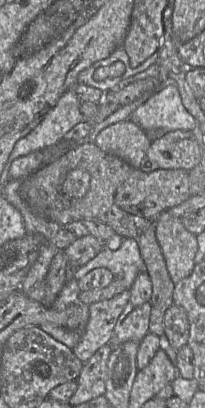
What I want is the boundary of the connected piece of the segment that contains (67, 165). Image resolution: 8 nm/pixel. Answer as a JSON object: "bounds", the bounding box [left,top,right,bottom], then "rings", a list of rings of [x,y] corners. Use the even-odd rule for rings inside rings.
{"bounds":[19,143,175,336],"rings":[[[83,143],[73,147],[63,156],[24,179],[19,188],[19,194],[31,210],[58,223],[62,228],[74,221],[93,219],[110,226],[119,237],[135,240],[152,282],[149,332],[162,336],[164,335],[165,312],[174,304],[175,284],[170,278],[161,247],[156,238],[154,220],[148,220],[124,211],[115,203],[114,199],[118,186],[127,179],[132,169],[127,162],[103,152],[94,143]],[[77,168],[84,169],[90,174],[90,187],[84,197],[70,199],[62,194],[61,186],[67,174]]]}

